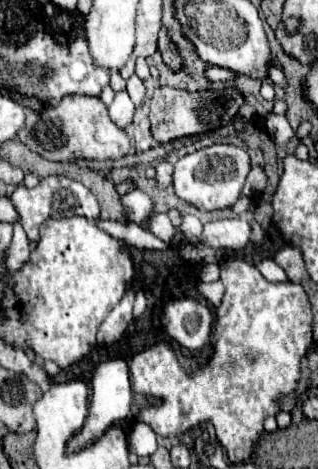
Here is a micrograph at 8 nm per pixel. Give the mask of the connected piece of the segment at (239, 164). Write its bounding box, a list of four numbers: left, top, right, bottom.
[173,144,251,210]

